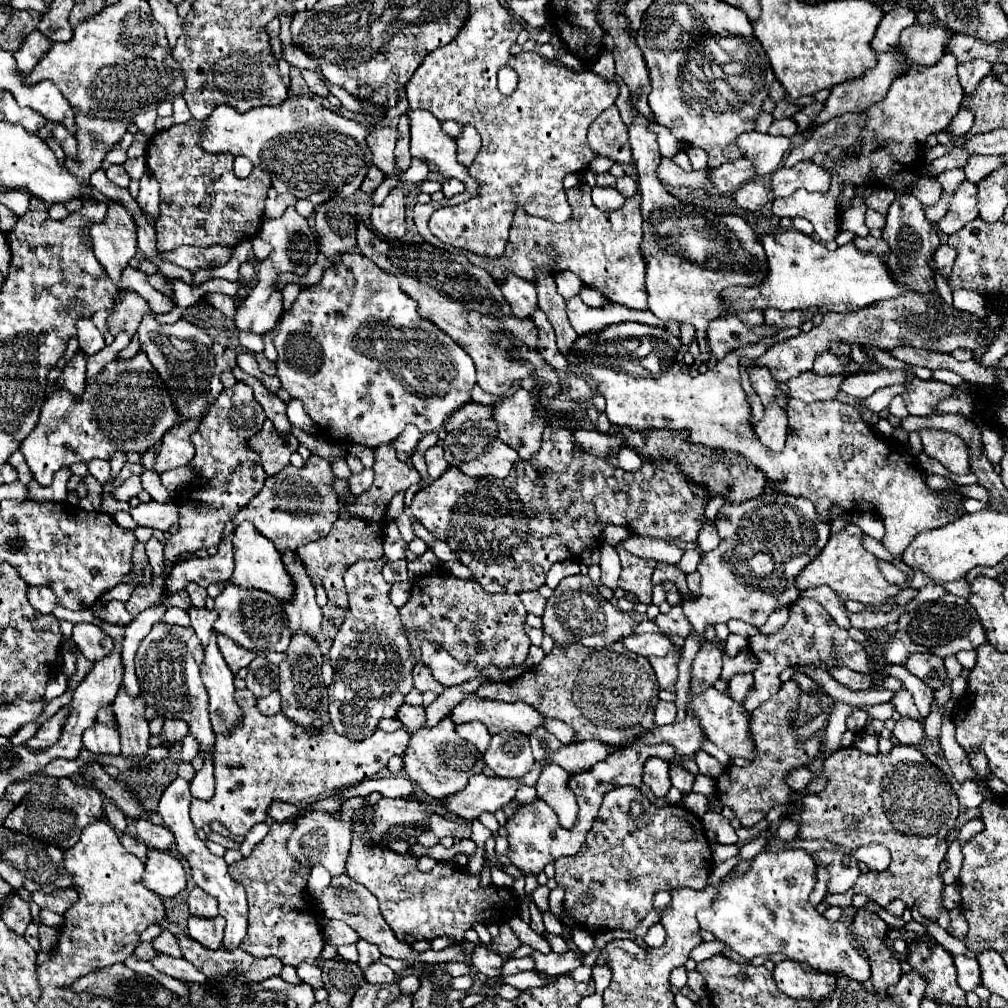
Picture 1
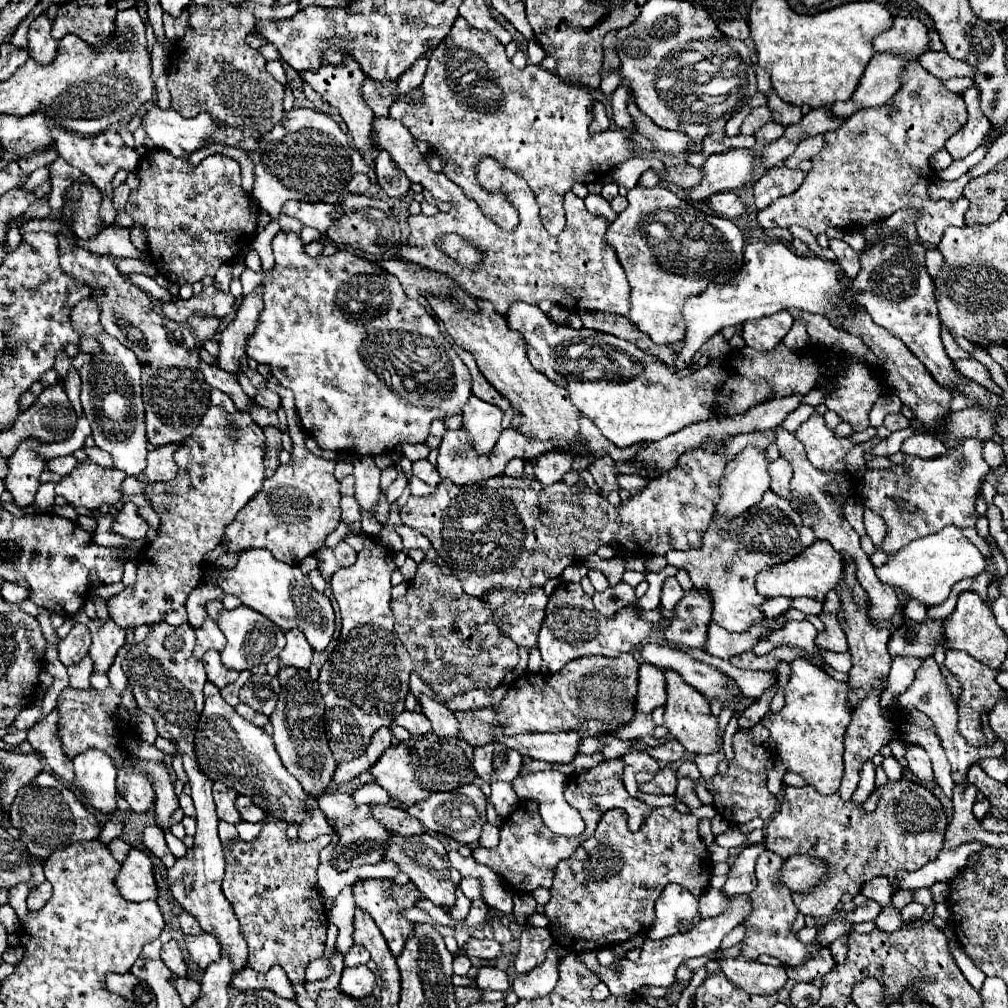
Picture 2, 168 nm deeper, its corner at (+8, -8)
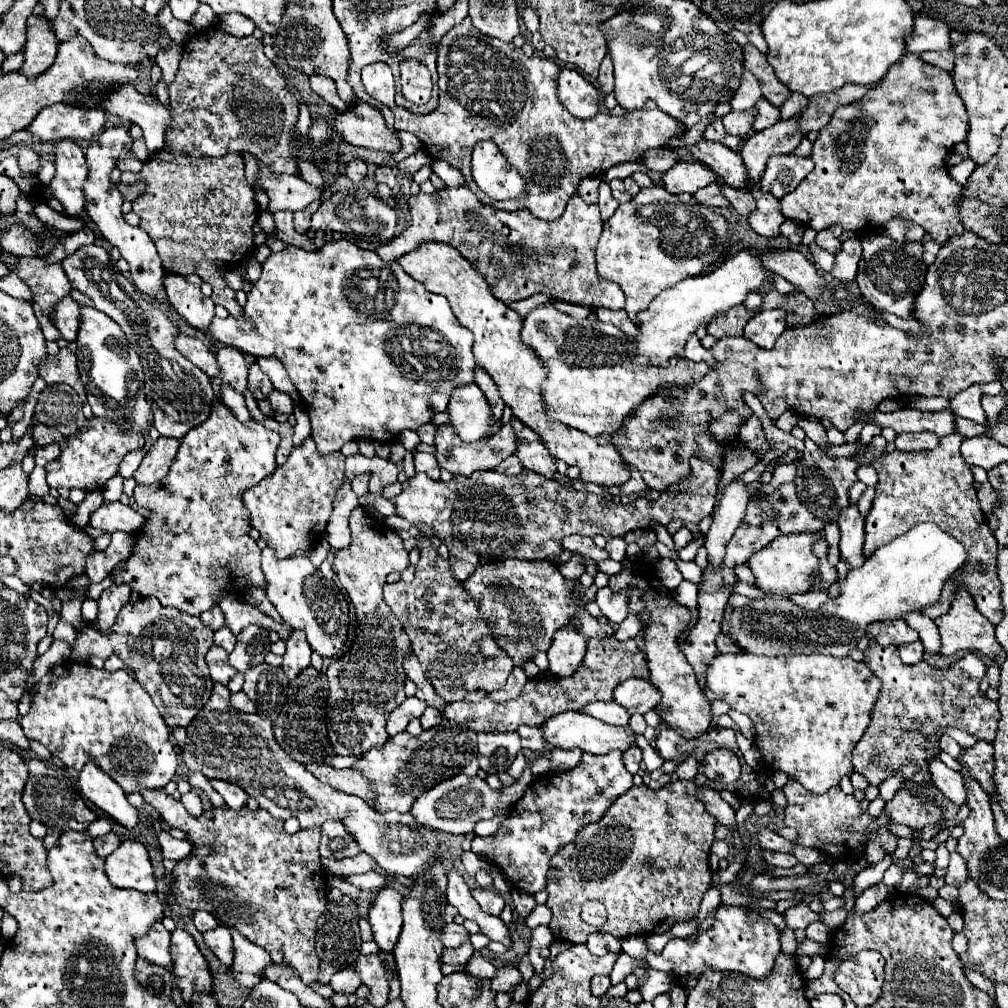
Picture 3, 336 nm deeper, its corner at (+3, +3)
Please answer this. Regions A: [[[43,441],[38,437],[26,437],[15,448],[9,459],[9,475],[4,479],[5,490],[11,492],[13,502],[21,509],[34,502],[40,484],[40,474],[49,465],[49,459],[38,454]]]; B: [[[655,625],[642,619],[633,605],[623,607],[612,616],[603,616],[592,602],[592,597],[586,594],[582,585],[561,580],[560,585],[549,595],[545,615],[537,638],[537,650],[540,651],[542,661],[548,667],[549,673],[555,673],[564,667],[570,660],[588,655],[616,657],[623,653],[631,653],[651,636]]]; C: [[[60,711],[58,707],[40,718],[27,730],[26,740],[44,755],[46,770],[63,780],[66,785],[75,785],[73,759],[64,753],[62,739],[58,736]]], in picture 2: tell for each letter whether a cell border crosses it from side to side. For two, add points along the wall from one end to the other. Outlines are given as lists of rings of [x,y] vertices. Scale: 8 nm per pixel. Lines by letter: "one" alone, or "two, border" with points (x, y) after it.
A: one
B: one
C: one

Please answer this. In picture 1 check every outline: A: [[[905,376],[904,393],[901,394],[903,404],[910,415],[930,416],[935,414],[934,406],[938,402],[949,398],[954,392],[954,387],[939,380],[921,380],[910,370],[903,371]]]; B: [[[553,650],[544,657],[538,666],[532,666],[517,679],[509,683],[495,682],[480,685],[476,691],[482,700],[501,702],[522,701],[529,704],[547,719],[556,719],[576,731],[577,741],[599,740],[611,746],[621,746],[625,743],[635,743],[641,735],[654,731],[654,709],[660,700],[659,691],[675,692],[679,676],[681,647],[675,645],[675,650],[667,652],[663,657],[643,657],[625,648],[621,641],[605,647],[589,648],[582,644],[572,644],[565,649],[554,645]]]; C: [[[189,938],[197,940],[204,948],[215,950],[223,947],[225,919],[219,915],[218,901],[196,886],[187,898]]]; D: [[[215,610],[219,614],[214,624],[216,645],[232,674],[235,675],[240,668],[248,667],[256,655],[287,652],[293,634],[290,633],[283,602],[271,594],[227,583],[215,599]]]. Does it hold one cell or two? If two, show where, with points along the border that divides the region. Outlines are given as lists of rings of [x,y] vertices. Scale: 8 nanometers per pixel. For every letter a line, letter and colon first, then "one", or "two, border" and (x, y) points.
A: one
B: two, border (648, 657), (647, 660), (654, 672), (659, 690)
C: two, border (191, 915), (198, 917), (218, 915)
D: two, border (217, 633), (222, 633), (240, 646), (250, 649), (257, 654)

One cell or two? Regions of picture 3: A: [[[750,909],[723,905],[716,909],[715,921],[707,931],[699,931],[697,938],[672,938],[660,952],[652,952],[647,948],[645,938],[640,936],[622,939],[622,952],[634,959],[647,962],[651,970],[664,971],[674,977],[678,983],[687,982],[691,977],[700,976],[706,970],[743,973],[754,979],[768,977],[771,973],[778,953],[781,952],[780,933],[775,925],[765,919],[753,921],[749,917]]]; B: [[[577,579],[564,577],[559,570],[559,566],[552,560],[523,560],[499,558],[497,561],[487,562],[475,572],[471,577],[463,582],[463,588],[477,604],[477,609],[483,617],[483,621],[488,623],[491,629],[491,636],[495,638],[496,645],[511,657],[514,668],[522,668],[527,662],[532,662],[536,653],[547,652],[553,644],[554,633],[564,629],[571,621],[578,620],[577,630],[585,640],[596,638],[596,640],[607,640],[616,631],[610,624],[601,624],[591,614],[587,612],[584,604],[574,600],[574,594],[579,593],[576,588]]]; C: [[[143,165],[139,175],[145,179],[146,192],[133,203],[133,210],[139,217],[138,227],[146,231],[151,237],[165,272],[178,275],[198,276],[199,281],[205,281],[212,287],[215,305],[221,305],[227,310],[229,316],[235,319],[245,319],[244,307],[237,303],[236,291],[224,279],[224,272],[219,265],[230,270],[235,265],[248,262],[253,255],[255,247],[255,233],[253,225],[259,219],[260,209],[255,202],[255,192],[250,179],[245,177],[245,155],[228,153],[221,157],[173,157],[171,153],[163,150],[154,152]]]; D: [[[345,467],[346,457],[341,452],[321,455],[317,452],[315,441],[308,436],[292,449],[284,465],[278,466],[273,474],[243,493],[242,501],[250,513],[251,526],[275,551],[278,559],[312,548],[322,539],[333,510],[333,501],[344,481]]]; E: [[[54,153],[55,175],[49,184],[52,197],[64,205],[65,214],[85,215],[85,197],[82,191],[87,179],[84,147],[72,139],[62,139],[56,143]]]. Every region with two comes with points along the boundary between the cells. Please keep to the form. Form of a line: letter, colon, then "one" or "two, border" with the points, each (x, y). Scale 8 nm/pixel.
A: one
B: one
C: one
D: one
E: one

